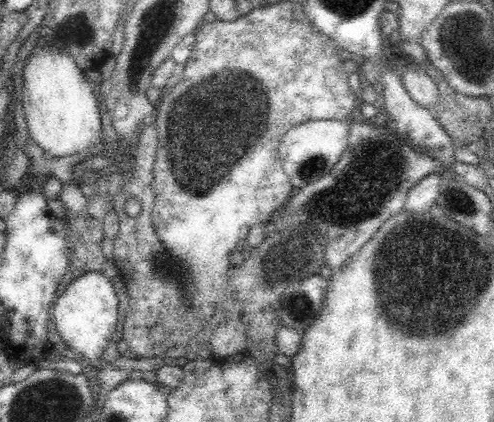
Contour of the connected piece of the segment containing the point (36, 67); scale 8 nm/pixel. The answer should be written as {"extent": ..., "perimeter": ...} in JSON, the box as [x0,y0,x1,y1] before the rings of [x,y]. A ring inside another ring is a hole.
{"extent":[21,47,103,158],"perimeter":[[[41,47],[27,59],[23,69],[25,79],[23,97],[21,97],[23,111],[28,125],[28,134],[47,155],[59,158],[85,153],[87,150],[96,152],[94,145],[100,141],[101,129],[103,129],[101,111],[97,102],[96,87],[85,81],[83,71],[66,51],[56,51],[56,49],[50,51],[46,47]]]}

